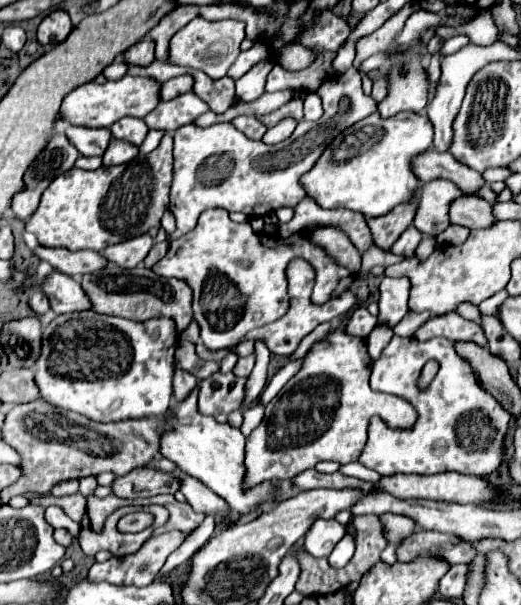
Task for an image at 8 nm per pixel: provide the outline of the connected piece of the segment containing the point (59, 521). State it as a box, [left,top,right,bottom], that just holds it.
[45,505,81,537]

